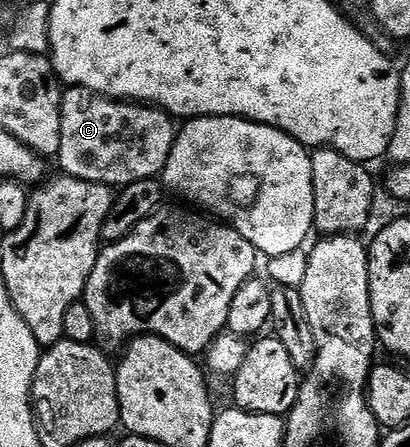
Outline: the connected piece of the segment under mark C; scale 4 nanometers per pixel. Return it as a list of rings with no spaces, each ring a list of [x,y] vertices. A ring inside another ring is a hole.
[[[69,86],[61,97],[61,141],[56,159],[61,160],[60,171],[66,176],[124,186],[160,177],[177,134],[174,117],[161,108],[111,100],[91,94],[87,88]]]

